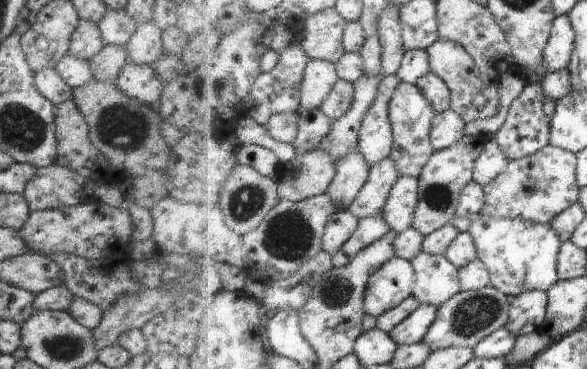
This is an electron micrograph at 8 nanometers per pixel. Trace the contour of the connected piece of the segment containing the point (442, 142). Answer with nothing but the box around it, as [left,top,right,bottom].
[431,108,466,152]

